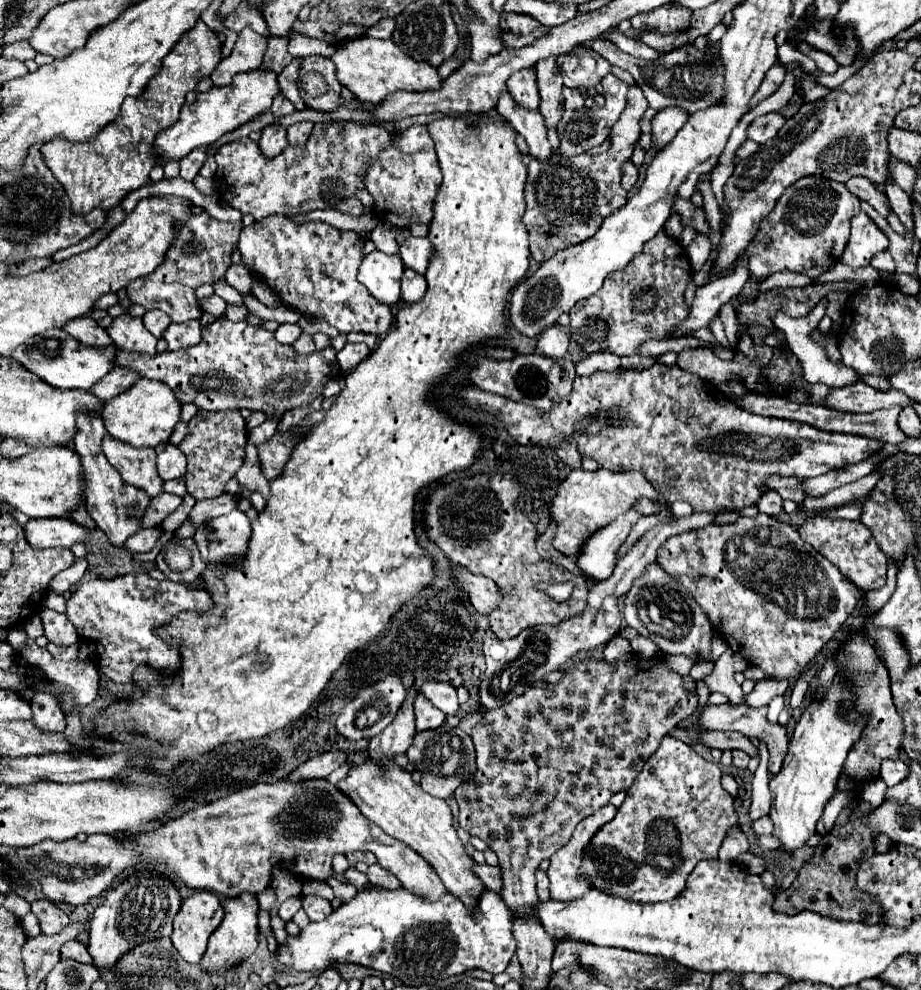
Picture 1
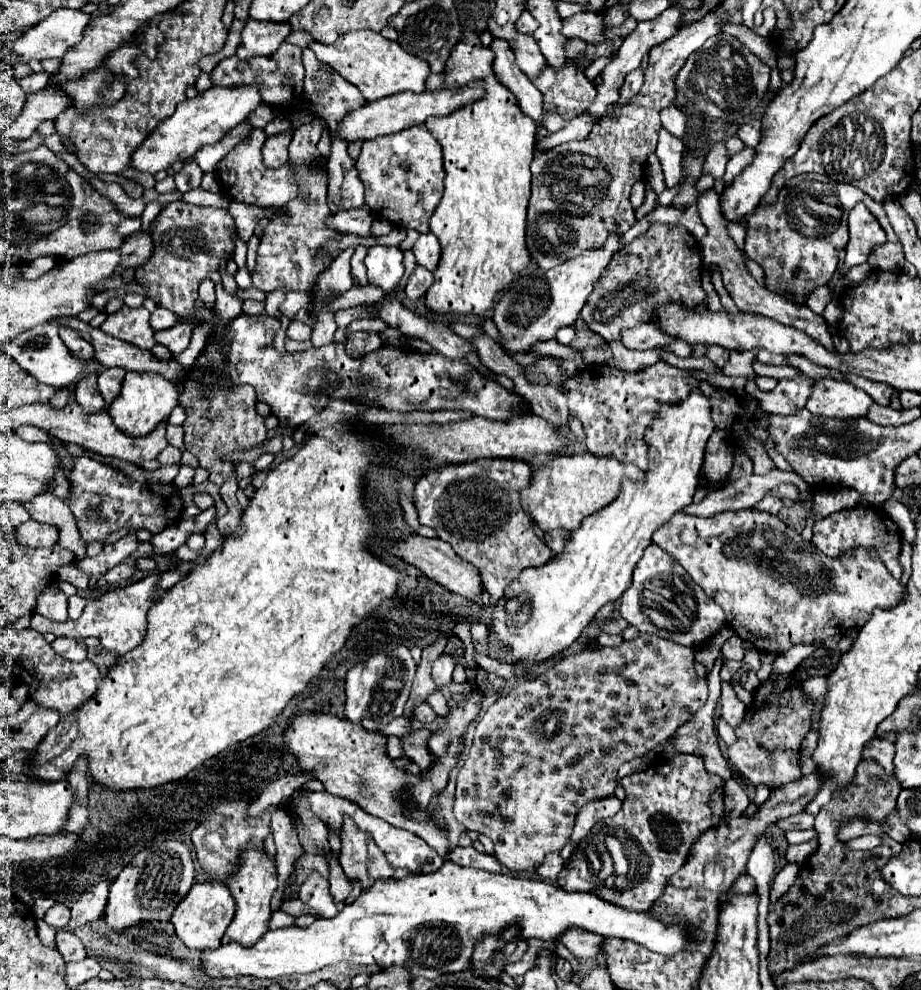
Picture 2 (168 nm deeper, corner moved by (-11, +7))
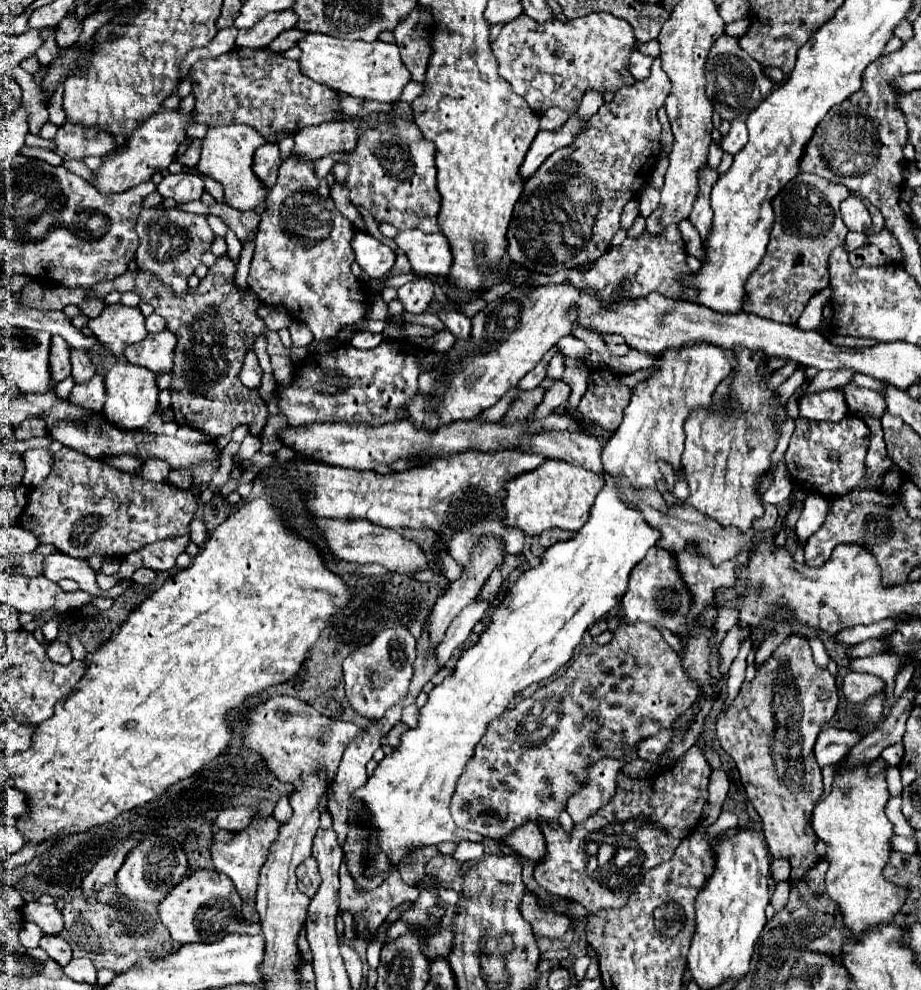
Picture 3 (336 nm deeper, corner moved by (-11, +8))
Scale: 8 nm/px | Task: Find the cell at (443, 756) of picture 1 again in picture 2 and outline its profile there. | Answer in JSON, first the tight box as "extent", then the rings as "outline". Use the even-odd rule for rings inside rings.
{"extent":[401,728,431,770],"outline":[[[417,728],[417,730],[411,730],[411,734],[405,734],[401,738],[403,754],[423,770],[427,770],[431,766],[431,754],[427,752],[427,738],[429,736],[431,736],[431,730]]]}

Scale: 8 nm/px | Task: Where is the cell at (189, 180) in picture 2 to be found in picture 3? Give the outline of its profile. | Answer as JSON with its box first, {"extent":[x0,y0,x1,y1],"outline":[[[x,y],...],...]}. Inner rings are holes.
{"extent":[157,173,205,203],"outline":[[[177,173],[177,175],[167,175],[163,181],[157,185],[157,191],[163,197],[171,197],[179,203],[187,203],[193,199],[199,199],[201,193],[205,191],[201,177],[193,173]]]}

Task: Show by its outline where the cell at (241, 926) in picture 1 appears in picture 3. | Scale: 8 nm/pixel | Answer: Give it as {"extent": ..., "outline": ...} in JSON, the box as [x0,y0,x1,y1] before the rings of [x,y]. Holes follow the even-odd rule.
{"extent":[211,817,279,925],"outline":[[[267,817],[267,819],[255,819],[245,831],[235,835],[235,841],[225,843],[225,845],[219,845],[219,841],[217,841],[211,845],[215,869],[225,873],[233,881],[237,893],[243,899],[243,921],[241,921],[243,925],[253,925],[255,921],[259,921],[259,915],[255,909],[255,893],[257,893],[257,885],[259,885],[261,867],[265,865],[269,849],[277,835],[279,835],[279,823],[273,817]]]}

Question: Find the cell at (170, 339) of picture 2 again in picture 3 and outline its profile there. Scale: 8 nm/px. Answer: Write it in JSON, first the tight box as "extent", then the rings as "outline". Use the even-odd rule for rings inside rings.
{"extent":[123,329,177,373],"outline":[[[165,329],[161,333],[147,335],[143,341],[125,349],[123,355],[133,365],[141,365],[151,369],[153,373],[161,373],[173,367],[175,345],[177,345],[177,337],[169,329]]]}

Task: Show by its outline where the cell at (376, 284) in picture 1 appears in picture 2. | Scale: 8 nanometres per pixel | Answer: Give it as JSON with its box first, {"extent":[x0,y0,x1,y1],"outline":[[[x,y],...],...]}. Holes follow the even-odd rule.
{"extent":[365,246,403,294],"outline":[[[371,246],[365,256],[369,284],[391,294],[403,276],[403,252],[395,246]]]}

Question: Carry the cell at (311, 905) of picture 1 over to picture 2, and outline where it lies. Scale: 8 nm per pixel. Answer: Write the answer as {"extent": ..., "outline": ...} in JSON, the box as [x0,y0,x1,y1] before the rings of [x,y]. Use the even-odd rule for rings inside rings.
{"extent":[299,872,337,918],"outline":[[[313,872],[305,878],[299,888],[299,900],[311,908],[321,910],[323,918],[333,918],[337,914],[337,904],[329,894],[329,882],[319,872]]]}

